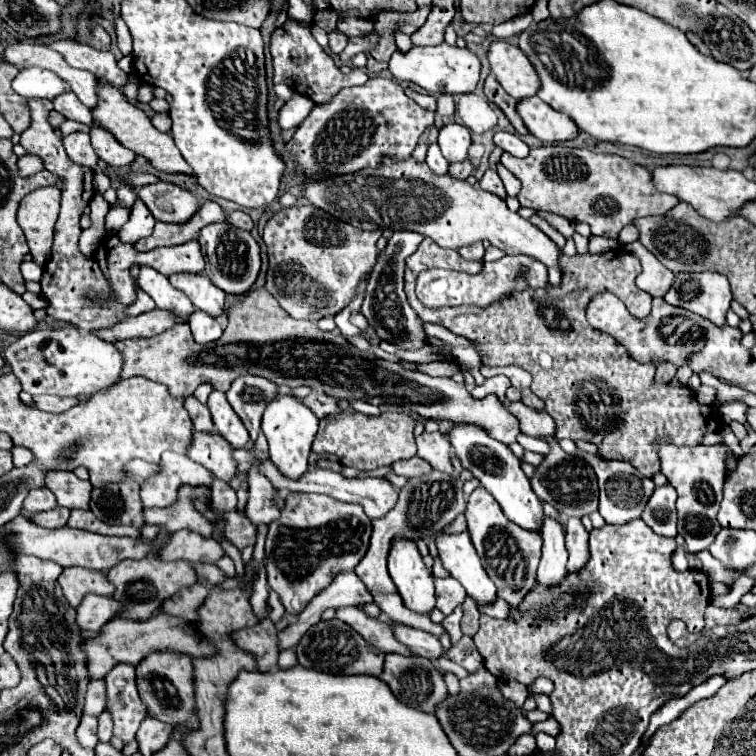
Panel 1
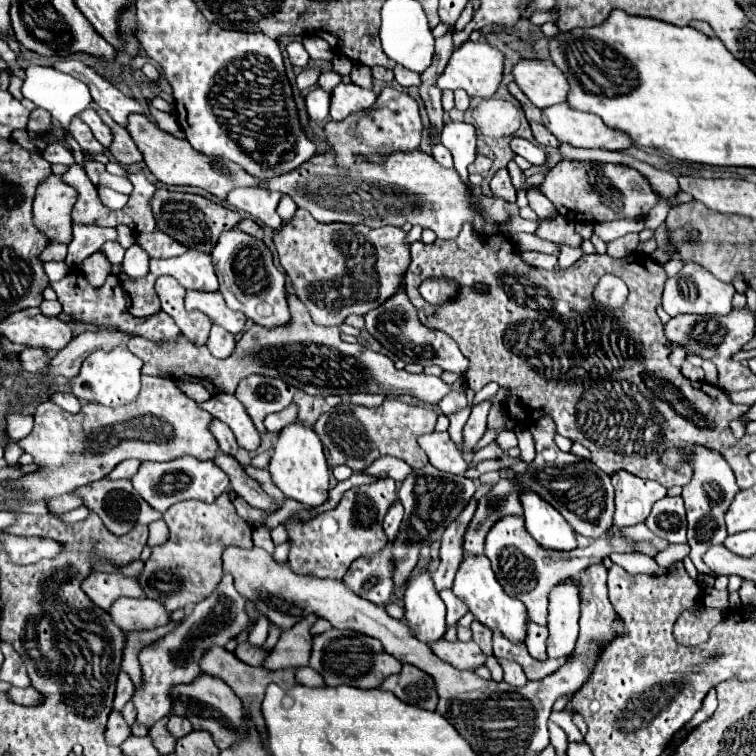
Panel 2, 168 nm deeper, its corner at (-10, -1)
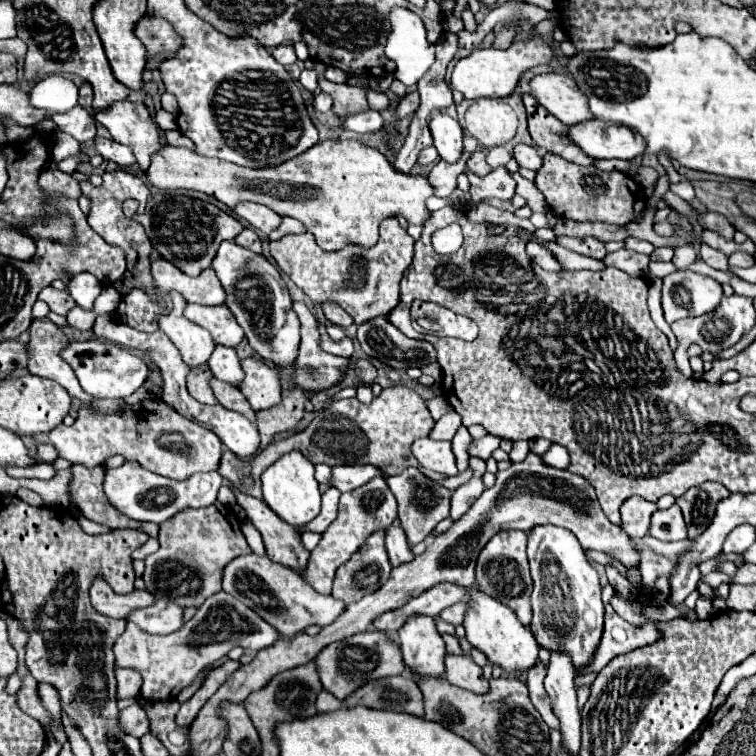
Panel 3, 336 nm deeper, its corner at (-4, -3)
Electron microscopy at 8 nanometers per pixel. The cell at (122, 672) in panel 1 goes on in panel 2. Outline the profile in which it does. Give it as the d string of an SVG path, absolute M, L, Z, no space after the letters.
M224 574L218 588L200 604L196 604L194 612L184 618L172 632L166 636L144 644L138 652L138 662L142 668L142 688L136 690L132 696L132 702L136 706L136 720L144 724L156 724L160 718L164 718L170 712L172 706L172 688L178 684L192 684L198 676L202 676L200 658L204 652L208 652L212 646L226 646L228 640L238 638L240 632L254 626L254 620L246 612L246 600L236 592L234 580L230 574Z

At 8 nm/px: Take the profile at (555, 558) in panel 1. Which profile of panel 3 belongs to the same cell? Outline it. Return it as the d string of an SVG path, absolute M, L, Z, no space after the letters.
M550 650L544 686L552 700L554 714L560 720L562 742L568 746L570 754L578 754L580 748L580 710L576 706L574 676L576 672L570 654L566 654L564 650Z

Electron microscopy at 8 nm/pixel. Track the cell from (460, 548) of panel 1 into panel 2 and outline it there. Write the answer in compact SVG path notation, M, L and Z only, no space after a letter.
M466 556L464 558L464 562L462 562L462 566L456 574L452 592L468 604L468 610L474 614L474 618L478 622L482 622L490 630L502 632L514 644L524 644L526 642L526 634L528 634L526 608L518 598L512 598L502 590L502 586L494 578L494 572L490 568L490 560L486 556Z

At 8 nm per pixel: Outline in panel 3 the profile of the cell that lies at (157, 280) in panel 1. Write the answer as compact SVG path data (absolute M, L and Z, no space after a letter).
M172 290L168 292L168 296L172 300L172 310L158 318L158 328L174 342L174 346L180 350L184 362L190 368L206 364L214 350L214 340L210 338L210 332L190 322L182 314L186 306L186 300L182 298L182 294Z

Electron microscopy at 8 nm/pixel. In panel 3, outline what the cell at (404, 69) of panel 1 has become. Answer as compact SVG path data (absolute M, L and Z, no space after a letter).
M538 36L518 40L506 50L474 48L472 54L468 54L466 58L460 58L456 62L452 78L450 78L450 90L460 90L464 94L464 98L468 98L468 100L502 98L502 96L512 94L512 90L514 90L514 86L516 86L516 82L524 70L538 66L538 64L548 64L552 56L554 56L554 52L548 46L548 42L538 38Z

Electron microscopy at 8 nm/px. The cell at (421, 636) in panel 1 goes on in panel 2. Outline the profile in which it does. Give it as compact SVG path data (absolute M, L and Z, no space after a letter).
M442 638L430 644L430 648L438 658L442 658L458 670L476 670L486 662L486 656L482 654L476 642L448 642Z

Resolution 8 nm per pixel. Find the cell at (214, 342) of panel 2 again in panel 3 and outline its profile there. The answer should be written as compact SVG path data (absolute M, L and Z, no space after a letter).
M214 346L214 352L208 360L208 366L212 370L212 374L224 382L230 382L232 386L238 386L238 382L242 382L242 368L240 368L240 360L234 352L234 348L230 346Z

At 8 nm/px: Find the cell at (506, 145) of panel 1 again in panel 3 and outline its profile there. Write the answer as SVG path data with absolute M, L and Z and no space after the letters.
M516 144L514 146L514 158L522 168L530 168L530 170L538 170L538 166L542 166L542 154L528 144Z

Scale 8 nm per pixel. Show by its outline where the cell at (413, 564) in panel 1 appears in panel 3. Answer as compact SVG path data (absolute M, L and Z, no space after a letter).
M414 614L398 630L404 664L420 676L442 676L446 646L436 630L436 618Z

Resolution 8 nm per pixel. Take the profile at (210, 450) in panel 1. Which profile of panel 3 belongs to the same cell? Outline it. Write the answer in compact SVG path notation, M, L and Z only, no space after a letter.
M230 486L230 488L236 494L236 502L244 508L246 518L262 534L268 558L294 570L300 570L302 566L306 566L308 550L302 548L300 534L296 532L296 528L284 522L282 518L278 518L278 514L274 514L274 510L270 510L270 506L266 506L264 500L248 496L236 486Z

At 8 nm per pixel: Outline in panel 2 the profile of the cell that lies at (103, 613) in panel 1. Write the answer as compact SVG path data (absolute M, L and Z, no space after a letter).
M122 598L110 608L112 620L124 632L142 632L166 626L170 622L170 612L164 604L148 598Z

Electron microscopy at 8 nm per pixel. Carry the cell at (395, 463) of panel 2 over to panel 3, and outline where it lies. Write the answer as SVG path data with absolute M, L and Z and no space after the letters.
M366 464L366 466L334 466L332 476L334 476L332 486L336 486L340 492L350 492L354 488L360 488L376 476L388 478L378 466L372 466L372 464Z

